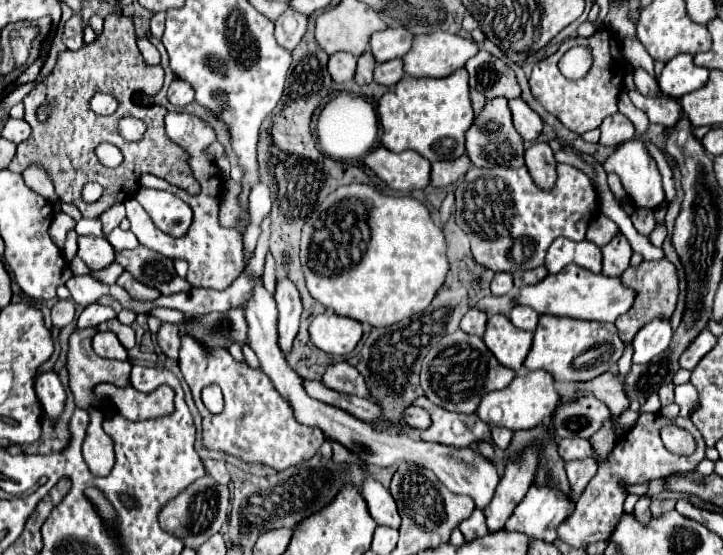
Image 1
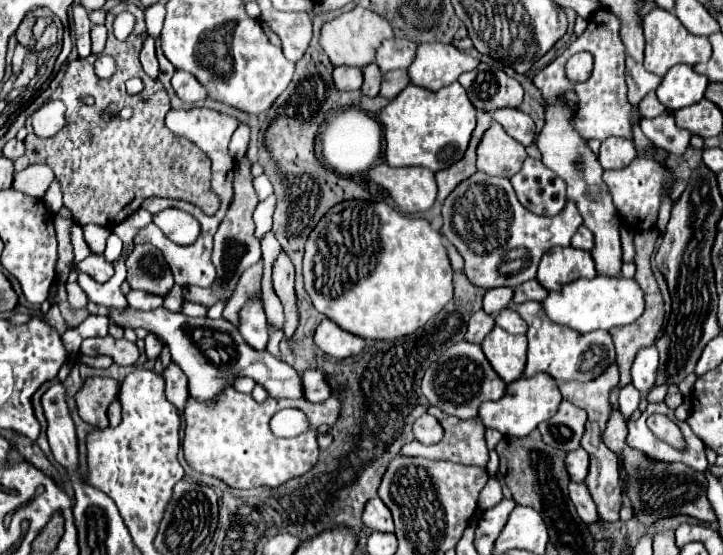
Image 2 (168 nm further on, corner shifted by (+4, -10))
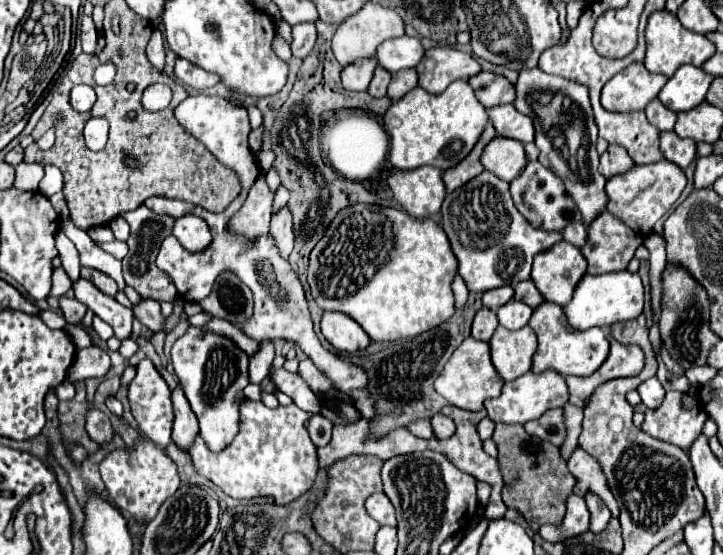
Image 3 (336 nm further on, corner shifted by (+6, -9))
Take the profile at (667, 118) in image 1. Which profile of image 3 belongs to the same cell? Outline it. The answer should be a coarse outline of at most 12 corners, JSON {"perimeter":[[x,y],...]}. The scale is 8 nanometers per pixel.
{"perimeter":[[662,132],[660,150],[686,170],[696,160],[696,142]]}

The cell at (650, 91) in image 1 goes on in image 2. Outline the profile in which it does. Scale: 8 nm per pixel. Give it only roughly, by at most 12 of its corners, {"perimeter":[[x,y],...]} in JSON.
{"perimeter":[[654,91],[640,101],[642,117],[656,117],[666,111]]}

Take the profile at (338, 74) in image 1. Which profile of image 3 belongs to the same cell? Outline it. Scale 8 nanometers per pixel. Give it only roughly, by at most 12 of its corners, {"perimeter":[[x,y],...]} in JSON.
{"perimeter":[[360,58],[342,70],[346,90],[366,90],[376,58]]}

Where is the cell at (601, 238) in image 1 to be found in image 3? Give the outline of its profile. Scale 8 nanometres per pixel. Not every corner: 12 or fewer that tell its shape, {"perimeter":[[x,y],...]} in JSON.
{"perimeter":[[572,222],[562,238],[574,246],[586,242],[584,222]]}

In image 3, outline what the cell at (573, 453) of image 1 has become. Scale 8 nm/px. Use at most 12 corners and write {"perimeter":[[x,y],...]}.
{"perimeter":[[578,448],[568,470],[576,478],[574,494],[602,498],[612,516],[620,509],[598,460]]}

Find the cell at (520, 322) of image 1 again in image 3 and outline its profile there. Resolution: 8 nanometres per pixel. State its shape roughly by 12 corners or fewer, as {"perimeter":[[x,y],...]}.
{"perimeter":[[510,300],[498,310],[498,320],[510,330],[528,324],[532,308]]}

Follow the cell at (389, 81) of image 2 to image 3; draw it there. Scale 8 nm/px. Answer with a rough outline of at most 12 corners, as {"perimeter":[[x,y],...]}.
{"perimeter":[[416,70],[392,74],[388,96],[396,102],[416,86]]}

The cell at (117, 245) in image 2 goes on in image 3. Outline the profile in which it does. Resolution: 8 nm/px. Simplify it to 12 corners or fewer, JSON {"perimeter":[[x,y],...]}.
{"perimeter":[[94,226],[86,230],[98,244],[112,242],[110,226]]}

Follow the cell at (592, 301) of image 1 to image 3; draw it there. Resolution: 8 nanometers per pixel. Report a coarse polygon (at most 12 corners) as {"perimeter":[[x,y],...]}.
{"perimeter":[[586,274],[564,306],[586,330],[634,320],[644,308],[640,276]]}

